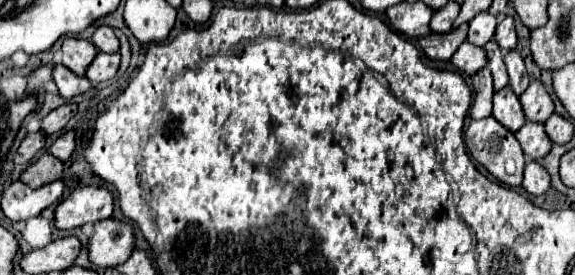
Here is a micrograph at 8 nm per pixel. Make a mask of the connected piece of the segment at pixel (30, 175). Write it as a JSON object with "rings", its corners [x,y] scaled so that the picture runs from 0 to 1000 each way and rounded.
{"rings":[[[77,556],[59,593],[49,600],[49,615],[35,636],[35,658],[56,687],[66,687],[90,658],[101,658],[104,644],[108,644],[108,585]]]}

